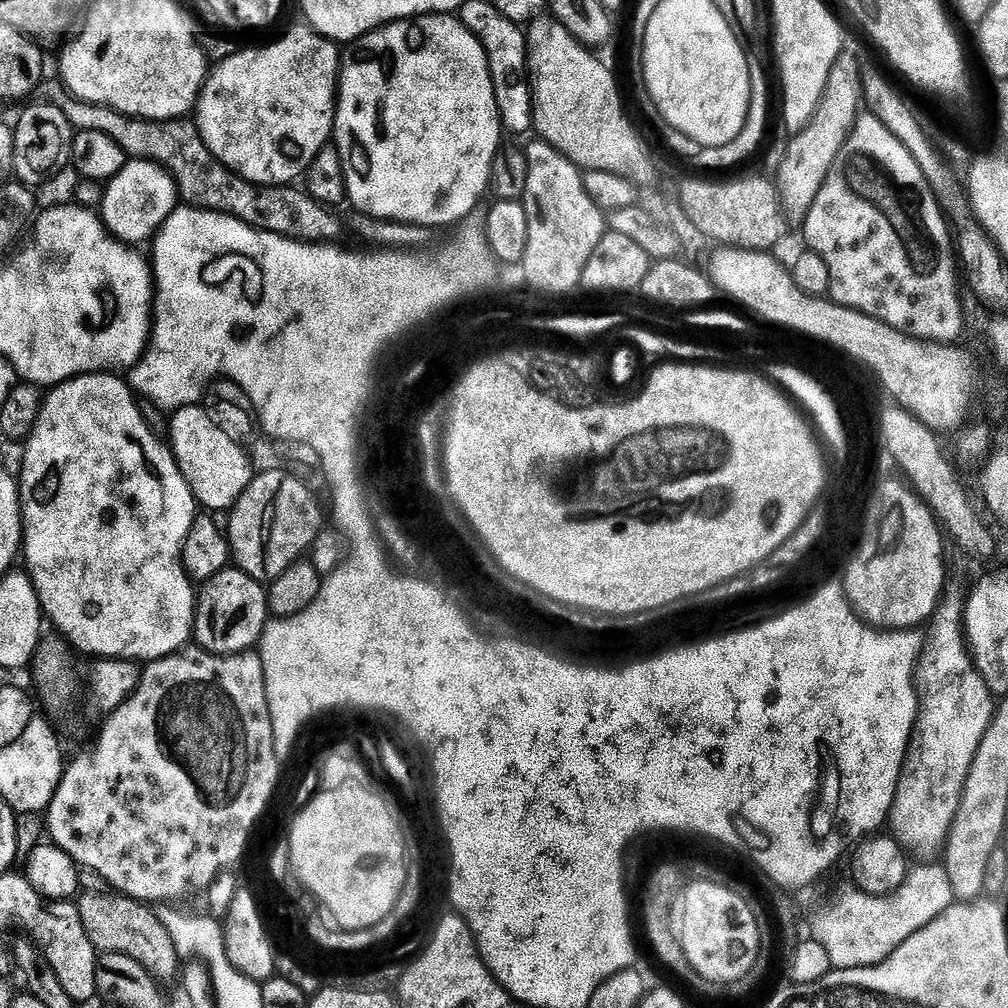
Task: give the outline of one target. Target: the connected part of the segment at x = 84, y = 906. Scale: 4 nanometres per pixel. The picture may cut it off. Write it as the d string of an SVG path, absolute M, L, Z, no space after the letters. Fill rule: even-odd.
M88 892L78 900L80 921L97 953L113 951L126 954L126 958L134 958L134 962L138 962L138 966L142 966L142 970L146 970L161 985L167 986L175 976L176 980L182 972L182 953L175 948L172 937L155 917L153 909L128 896L104 892Z

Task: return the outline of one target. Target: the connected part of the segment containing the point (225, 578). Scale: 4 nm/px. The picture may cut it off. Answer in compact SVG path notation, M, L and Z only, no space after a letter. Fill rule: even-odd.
M229 566L219 572L217 576L212 576L206 583L201 585L198 592L198 608L200 611L200 618L196 619L193 623L194 640L197 645L205 652L214 652L217 656L231 656L238 652L247 652L255 649L260 643L260 638L264 634L264 625L268 623L270 619L270 605L268 602L268 594L265 585L261 581L250 578L241 572L239 568L235 566ZM246 604L252 604L254 606L254 628L248 628L248 634L244 634L244 628L238 628L238 638L224 638L224 628L226 624L230 622L232 618L232 610L242 610L242 606Z

